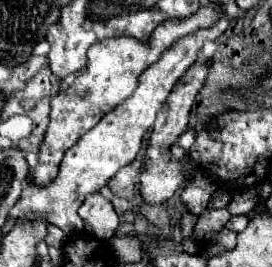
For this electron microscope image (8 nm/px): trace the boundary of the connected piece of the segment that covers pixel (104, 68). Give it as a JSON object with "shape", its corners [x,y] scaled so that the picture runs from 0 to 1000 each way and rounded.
{"shape":[[[691,60],[691,67],[610,75],[603,90],[588,90],[544,165],[515,165],[515,150],[485,150],[485,142],[397,142],[397,150],[353,157],[324,187],[316,270],[294,277],[257,330],[243,330],[228,352],[191,367],[184,464],[147,547],[147,599],[132,637],[118,644],[118,682],[147,697],[176,689],[206,659],[213,614],[228,584],[243,577],[243,562],[265,554],[301,502],[346,479],[390,419],[404,419],[426,390],[441,390],[441,375],[471,367],[500,337],[507,285],[529,270],[529,255],[574,232],[596,187],[632,172],[647,142],[721,120],[728,105],[757,105],[765,90],[772,90],[772,60]]]}

